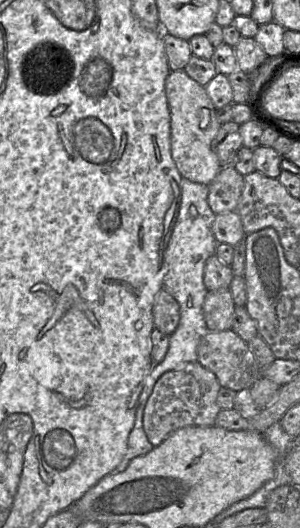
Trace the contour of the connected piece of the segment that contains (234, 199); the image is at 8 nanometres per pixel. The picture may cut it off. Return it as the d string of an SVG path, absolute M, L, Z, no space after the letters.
M223 166L209 185L208 204L215 214L236 211L244 176L234 166Z

